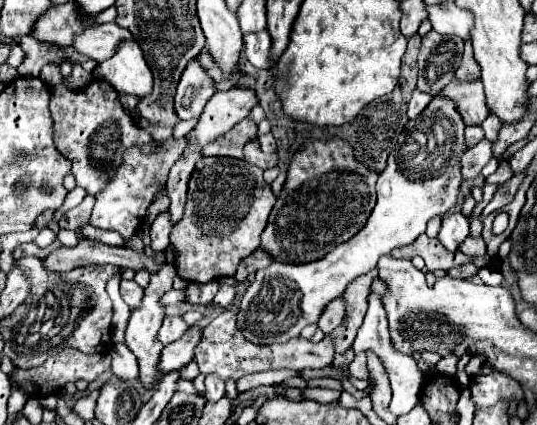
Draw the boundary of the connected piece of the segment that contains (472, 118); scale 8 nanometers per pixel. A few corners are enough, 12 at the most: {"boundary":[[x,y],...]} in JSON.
{"boundary":[[453,79],[441,97],[455,103],[465,125],[489,115],[481,81]]}

